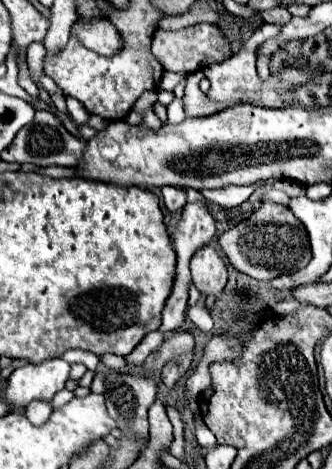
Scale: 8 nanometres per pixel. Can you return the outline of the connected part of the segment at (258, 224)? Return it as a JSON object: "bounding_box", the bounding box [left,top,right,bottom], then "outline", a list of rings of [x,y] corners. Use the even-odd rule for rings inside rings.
{"bounding_box":[220,203,312,281],"outline":[[[262,203],[244,225],[238,225],[220,235],[220,245],[238,271],[260,281],[290,275],[308,265],[308,261],[312,259],[304,225],[300,225],[300,221],[288,207],[276,203]]]}

